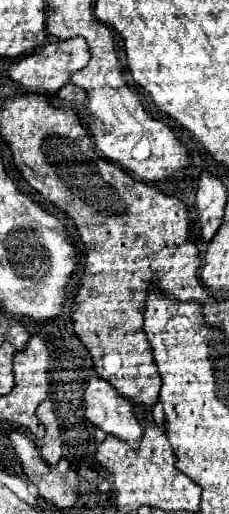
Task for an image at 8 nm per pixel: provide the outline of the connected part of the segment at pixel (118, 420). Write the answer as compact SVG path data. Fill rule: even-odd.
M89 376L83 400L87 420L105 434L121 436L121 440L129 440L131 444L141 440L143 426L133 412L131 400L121 396L109 382L99 376Z

